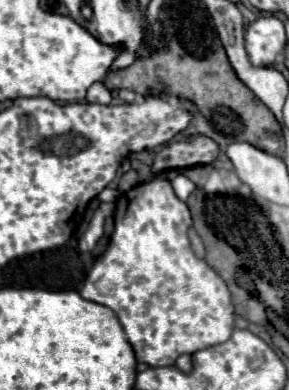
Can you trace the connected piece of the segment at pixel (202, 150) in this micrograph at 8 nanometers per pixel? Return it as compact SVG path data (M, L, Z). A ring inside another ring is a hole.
M192 136L190 142L166 144L154 158L152 172L188 168L196 164L210 164L218 156L218 144L206 136Z

